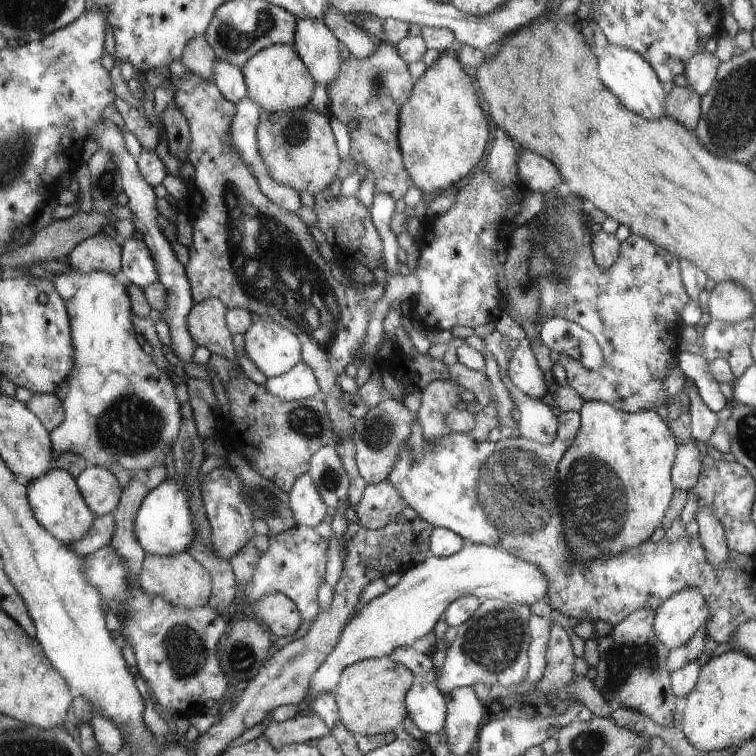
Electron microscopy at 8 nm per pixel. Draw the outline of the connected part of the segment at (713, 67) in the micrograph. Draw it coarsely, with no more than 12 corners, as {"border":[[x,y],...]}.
{"border":[[710,52],[697,53],[684,75],[701,98],[716,79],[720,60]]}

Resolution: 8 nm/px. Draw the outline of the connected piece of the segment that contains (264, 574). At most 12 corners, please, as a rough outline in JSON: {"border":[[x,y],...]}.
{"border":[[332,524],[269,536],[246,590],[296,600],[316,620]]}

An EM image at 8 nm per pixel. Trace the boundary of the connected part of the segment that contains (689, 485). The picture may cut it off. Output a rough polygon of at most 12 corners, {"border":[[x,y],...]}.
{"border":[[693,440],[681,443],[671,469],[674,489],[696,486],[703,448]]}

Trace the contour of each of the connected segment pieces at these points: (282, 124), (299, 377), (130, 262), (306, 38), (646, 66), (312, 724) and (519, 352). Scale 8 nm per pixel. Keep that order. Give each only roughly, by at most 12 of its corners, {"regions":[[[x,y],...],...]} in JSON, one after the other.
{"regions":[[[260,110],[271,178],[326,191],[340,168],[328,118]],[[305,363],[265,384],[284,401],[320,394],[315,372]],[[123,242],[122,279],[144,290],[159,279],[147,245]],[[298,19],[293,49],[316,85],[339,78],[340,42],[322,21]],[[606,44],[599,80],[631,112],[666,116],[667,96],[639,53]],[[315,714],[268,719],[262,734],[276,749],[329,734]],[[522,338],[506,374],[518,391],[542,400],[548,391],[529,338]]]}

